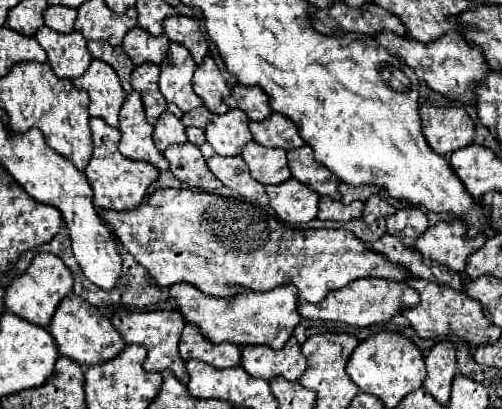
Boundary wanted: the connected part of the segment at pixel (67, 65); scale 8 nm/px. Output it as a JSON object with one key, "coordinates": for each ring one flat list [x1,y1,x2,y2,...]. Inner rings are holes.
{"coordinates":[[48,26,38,28,36,40,48,54,48,62,56,76,60,78,76,78,88,70,92,56,86,48,84,36,80,32,60,34]]}

